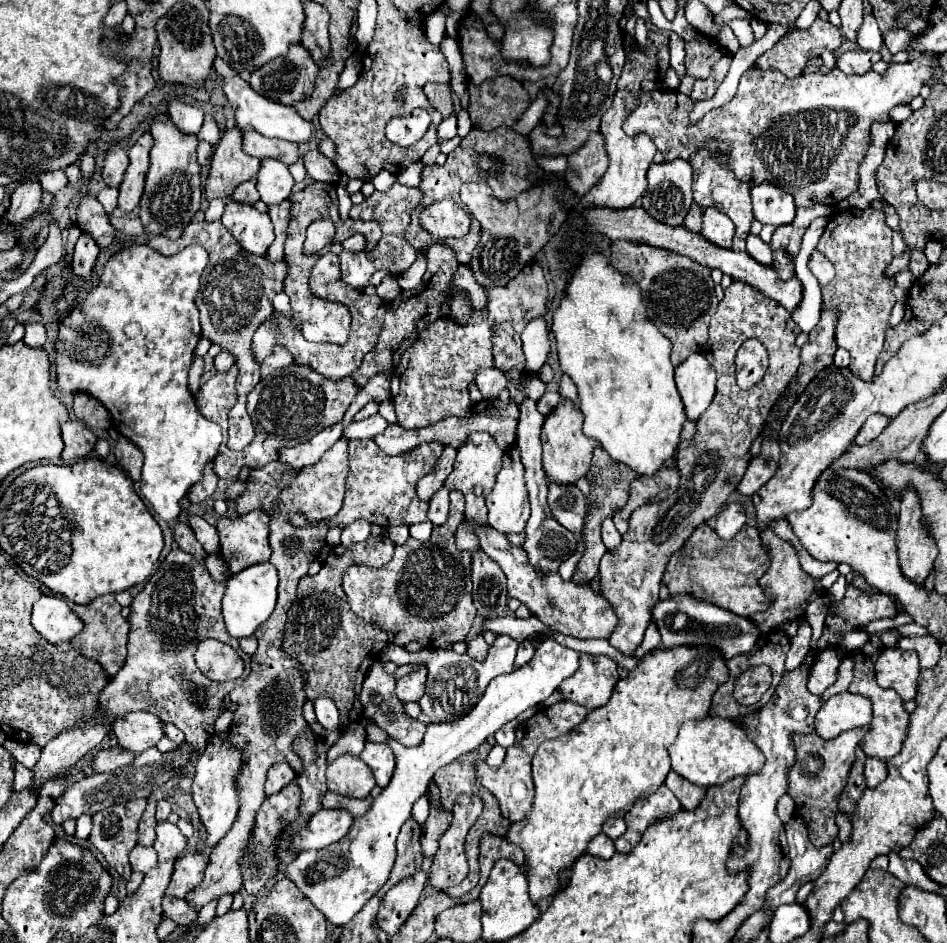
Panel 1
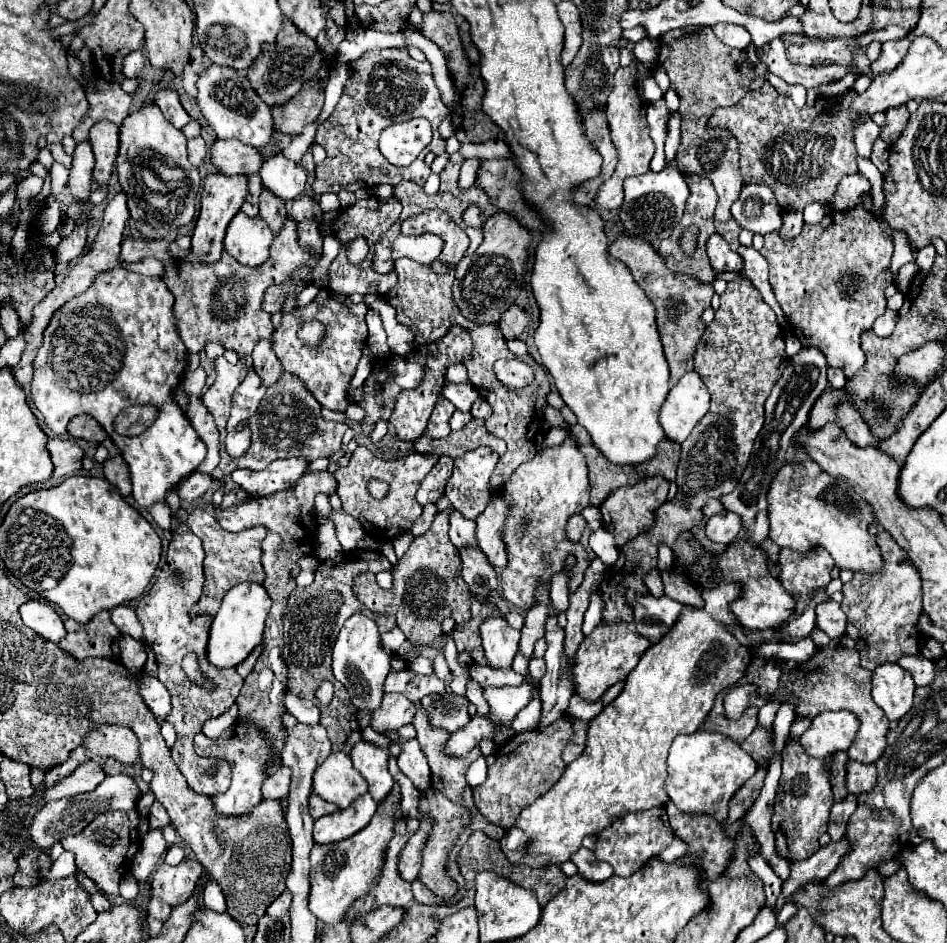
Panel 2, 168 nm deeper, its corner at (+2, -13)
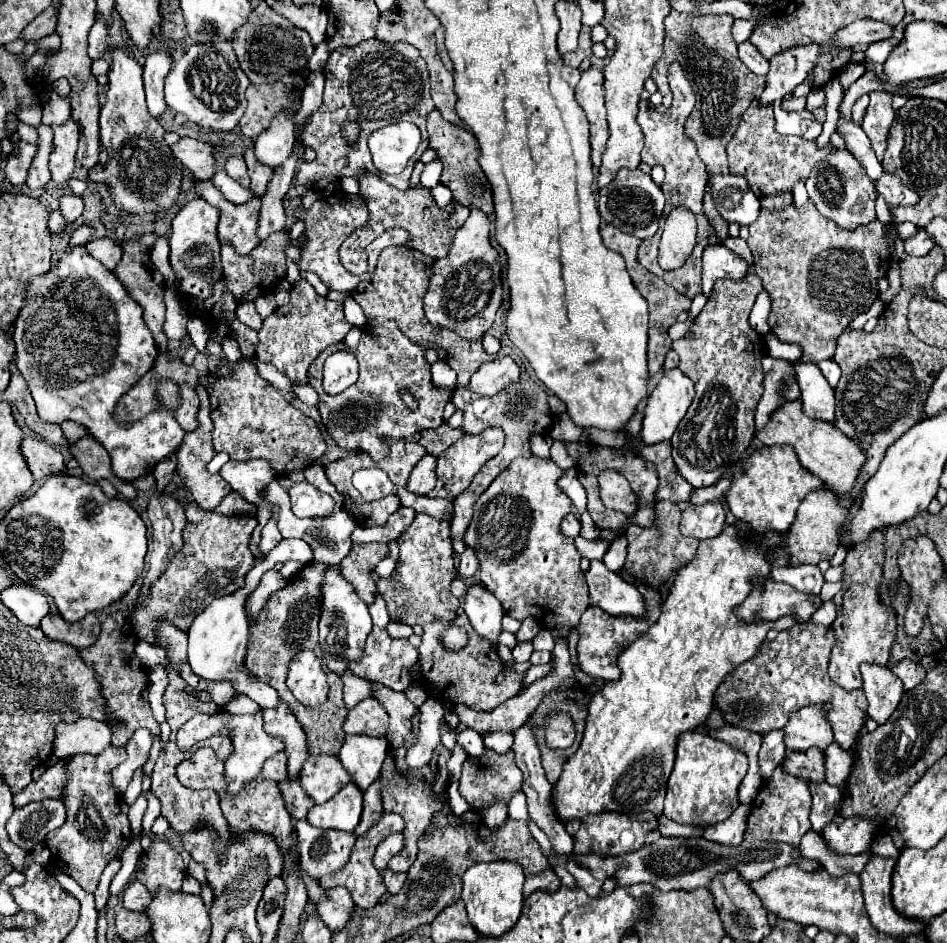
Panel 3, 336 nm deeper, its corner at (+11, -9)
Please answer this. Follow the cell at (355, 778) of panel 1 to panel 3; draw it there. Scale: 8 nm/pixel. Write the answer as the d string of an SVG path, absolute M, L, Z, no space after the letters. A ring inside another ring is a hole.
M315 755L303 763L299 773L303 791L313 799L315 805L329 801L341 787L349 783L349 773L333 755Z

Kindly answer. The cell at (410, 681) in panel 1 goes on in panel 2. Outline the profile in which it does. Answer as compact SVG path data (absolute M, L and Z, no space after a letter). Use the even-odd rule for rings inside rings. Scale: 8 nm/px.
M386 693L384 701L382 701L378 713L374 713L370 725L380 733L386 733L388 729L400 729L402 725L412 723L416 709L418 709L416 703L410 701L406 695Z

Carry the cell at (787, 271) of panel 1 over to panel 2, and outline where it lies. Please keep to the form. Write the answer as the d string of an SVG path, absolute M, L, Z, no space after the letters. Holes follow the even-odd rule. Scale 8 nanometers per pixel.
M860 207L850 213L828 213L820 223L806 225L794 241L784 241L778 233L768 233L764 237L760 253L770 265L770 285L784 315L792 321L794 333L804 347L818 347L826 355L830 367L844 369L848 379L852 379L866 363L866 355L860 345L862 333L886 311L884 289L892 283L892 251L894 247L886 241L876 217Z

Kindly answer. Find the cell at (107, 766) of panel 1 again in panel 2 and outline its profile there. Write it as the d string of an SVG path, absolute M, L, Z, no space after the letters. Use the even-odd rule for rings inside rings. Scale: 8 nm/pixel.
M88 759L70 777L66 777L66 781L60 781L58 785L54 785L54 789L48 789L42 797L46 801L50 801L50 799L62 799L68 795L78 795L78 793L90 793L106 777L108 777L108 773L104 771L104 767L98 761Z

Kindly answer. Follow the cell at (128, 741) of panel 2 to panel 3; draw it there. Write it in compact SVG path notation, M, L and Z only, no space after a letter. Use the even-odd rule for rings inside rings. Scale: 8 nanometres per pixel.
M79 719L75 723L57 723L53 739L53 755L59 759L75 753L101 753L111 741L111 729L105 721Z

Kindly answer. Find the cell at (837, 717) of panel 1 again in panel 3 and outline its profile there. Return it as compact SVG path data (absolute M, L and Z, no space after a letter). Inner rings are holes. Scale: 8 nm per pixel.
M813 705L795 711L783 731L785 747L791 751L805 751L809 747L819 747L823 751L833 741L829 723L821 717L821 709L813 709Z

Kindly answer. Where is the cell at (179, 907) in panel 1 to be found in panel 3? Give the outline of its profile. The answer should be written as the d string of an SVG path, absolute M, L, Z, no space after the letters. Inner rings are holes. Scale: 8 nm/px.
M131 881L123 891L123 907L129 911L141 911L149 901L151 893L139 881Z

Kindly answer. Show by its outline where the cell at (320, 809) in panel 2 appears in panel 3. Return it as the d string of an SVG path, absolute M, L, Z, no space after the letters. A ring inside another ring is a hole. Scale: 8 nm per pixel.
M285 779L279 783L285 807L293 819L301 819L307 815L307 811L313 807L309 797L305 797L305 791L301 789L297 779Z

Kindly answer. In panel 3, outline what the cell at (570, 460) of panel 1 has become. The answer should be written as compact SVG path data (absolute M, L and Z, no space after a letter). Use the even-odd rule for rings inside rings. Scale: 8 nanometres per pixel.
M527 457L517 459L499 477L489 485L489 489L473 505L473 517L465 531L465 547L471 547L479 559L479 577L489 591L499 597L505 613L517 621L527 619L529 615L535 621L551 631L553 639L565 639L579 625L581 613L589 607L587 583L583 571L579 569L581 555L575 549L573 539L565 537L559 529L561 519L571 511L571 499L557 487L557 479L563 475L563 469L551 459Z

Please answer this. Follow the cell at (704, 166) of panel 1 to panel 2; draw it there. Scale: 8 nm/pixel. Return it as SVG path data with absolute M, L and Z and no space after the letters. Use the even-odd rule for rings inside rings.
M698 27L690 33L668 31L660 39L660 45L660 65L670 77L670 87L678 91L682 99L678 109L682 113L682 143L676 153L678 169L682 169L684 175L704 175L712 181L718 193L718 205L714 213L716 233L720 233L736 251L740 247L738 233L742 231L742 227L734 221L730 207L740 197L740 191L744 187L738 165L740 153L732 133L724 129L706 129L706 121L710 119L714 109L734 105L746 95L746 91L760 89L764 79L746 65L742 51L736 53L734 49L726 49L726 45L716 39L710 27Z

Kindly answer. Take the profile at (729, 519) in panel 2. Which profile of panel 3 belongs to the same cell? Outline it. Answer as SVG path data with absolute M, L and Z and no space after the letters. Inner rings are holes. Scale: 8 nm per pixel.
M709 501L703 505L687 505L681 513L679 529L685 537L713 539L725 527L725 507L721 501Z

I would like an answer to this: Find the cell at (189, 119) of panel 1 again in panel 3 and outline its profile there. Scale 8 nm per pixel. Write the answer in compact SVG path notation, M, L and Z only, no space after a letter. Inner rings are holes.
M155 49L147 55L143 65L143 81L145 81L145 95L147 95L147 107L153 117L159 117L167 105L161 97L165 73L169 73L173 63L169 49Z

